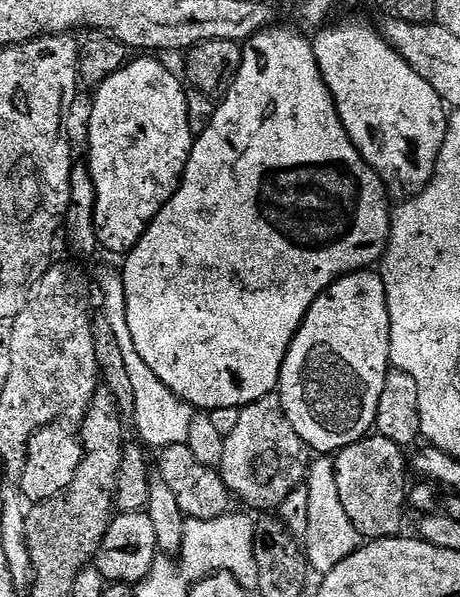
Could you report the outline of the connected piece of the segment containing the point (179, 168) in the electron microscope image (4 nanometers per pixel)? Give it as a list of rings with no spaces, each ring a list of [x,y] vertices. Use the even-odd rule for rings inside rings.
[[[137,56],[129,60],[114,72],[110,78],[102,80],[96,87],[97,95],[93,98],[93,107],[89,110],[89,175],[93,178],[93,187],[95,188],[95,232],[98,234],[100,249],[110,250],[113,254],[128,255],[130,250],[137,247],[137,241],[145,235],[145,230],[157,217],[157,213],[171,201],[173,193],[181,187],[181,180],[185,176],[185,165],[189,163],[189,153],[193,150],[195,141],[195,129],[189,123],[189,98],[185,95],[185,90],[181,87],[181,82],[164,66],[161,62],[156,62],[153,56]]]

